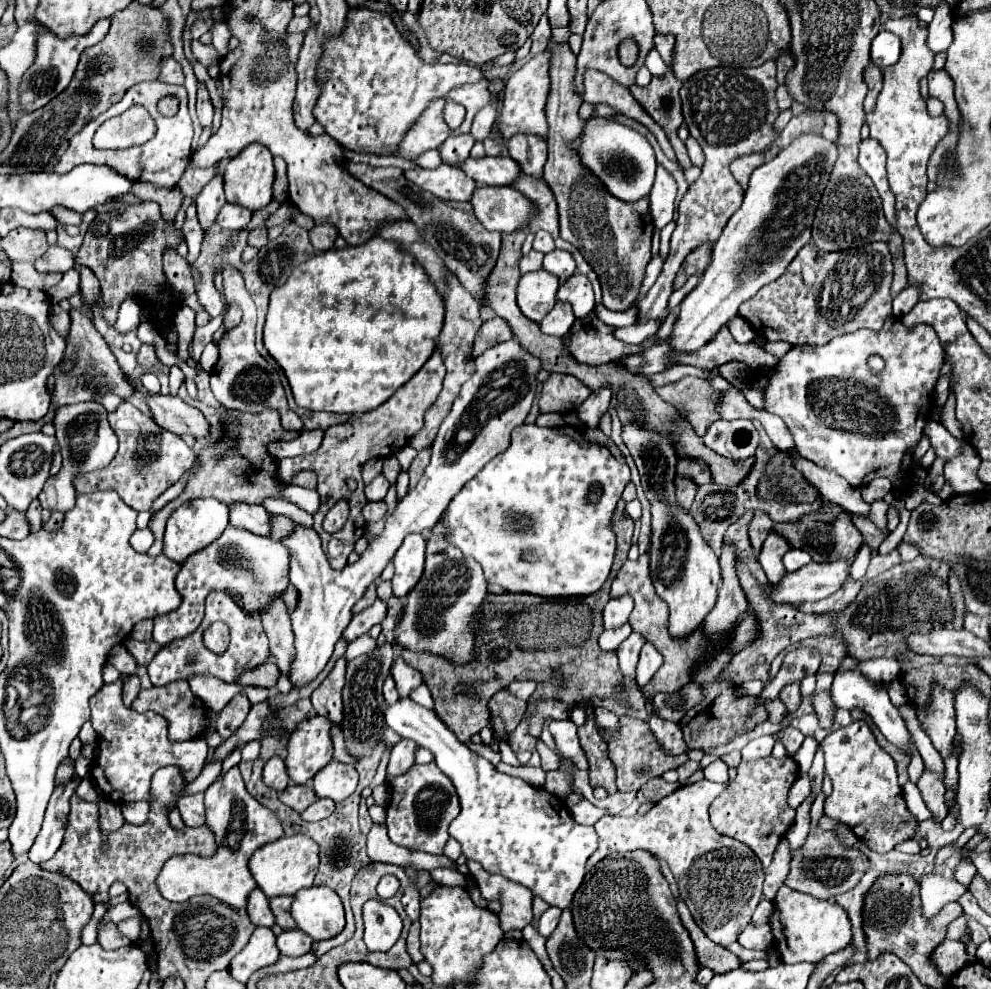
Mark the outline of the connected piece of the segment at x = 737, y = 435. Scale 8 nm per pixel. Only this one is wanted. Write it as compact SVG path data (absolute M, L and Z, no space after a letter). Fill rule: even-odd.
M719 419L707 427L703 443L723 457L741 461L755 453L759 445L759 435L753 423L747 419L735 419L735 421Z

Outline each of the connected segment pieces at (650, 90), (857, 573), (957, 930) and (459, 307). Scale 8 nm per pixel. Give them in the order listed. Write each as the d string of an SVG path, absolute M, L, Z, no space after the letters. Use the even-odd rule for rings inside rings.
M667 67L665 77L653 77L647 87L633 85L631 93L643 105L643 109L663 127L677 153L677 161L681 163L681 167L689 169L693 163L687 157L687 149L683 149L683 141L677 135L679 127L683 125L683 111L679 97L681 85L683 83L675 77L673 69Z
M864 541L850 569L850 576L853 577L854 580L861 579L861 577L865 575L872 557L871 552L872 549Z
M957 917L951 925L949 925L949 931L947 931L947 937L949 939L955 939L955 941L963 941L963 937L967 935L967 923L965 923L965 917Z
M447 269L445 273L445 283L447 283L447 295L445 295L445 325L443 325L443 331L439 335L439 343L437 343L437 349L445 361L445 367L447 367L447 375L445 375L445 381L443 381L443 391L439 395L439 399L433 403L433 407L427 411L425 415L425 425L423 429L411 437L411 447L415 449L427 449L433 445L435 441L435 433L439 431L439 425L443 423L443 419L447 417L447 413L451 411L451 405L455 401L455 397L459 395L461 391L461 385L471 379L471 373L475 371L475 363L471 359L471 345L475 341L475 335L479 331L479 327L483 325L481 321L481 315L479 315L479 301L459 283L457 277L453 277L453 271Z

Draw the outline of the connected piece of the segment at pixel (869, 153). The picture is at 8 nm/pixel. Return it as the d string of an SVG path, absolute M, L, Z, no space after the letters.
M867 137L861 141L859 145L859 165L861 169L873 179L881 199L883 199L883 209L885 209L885 215L887 219L893 223L895 221L895 197L887 185L887 173L885 173L885 153L883 153L883 147Z

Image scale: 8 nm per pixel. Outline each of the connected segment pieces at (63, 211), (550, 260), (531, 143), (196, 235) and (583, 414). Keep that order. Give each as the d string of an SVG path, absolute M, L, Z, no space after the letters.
M56 206L51 209L51 213L57 217L57 221L65 225L79 225L81 223L82 214L75 211L69 211L69 209L62 206Z
M555 249L555 251L545 255L543 269L547 269L553 275L557 275L559 281L567 281L575 273L575 259L571 257L571 253Z
M517 135L507 139L509 155L521 165L521 171L533 177L543 175L543 165L547 161L547 141L533 135Z
M189 205L187 211L185 211L183 235L185 235L187 247L189 247L187 261L189 261L189 263L195 263L195 259L197 259L197 255L199 255L199 249L201 249L201 241L203 241L203 229L201 229L201 225L199 225L199 219L197 219L197 213L195 213L195 207L193 207L193 205Z
M607 387L595 389L581 403L581 409L577 409L579 421L589 429L599 429L599 421L601 421L603 413L609 409L609 401L611 401L611 389L607 389Z

